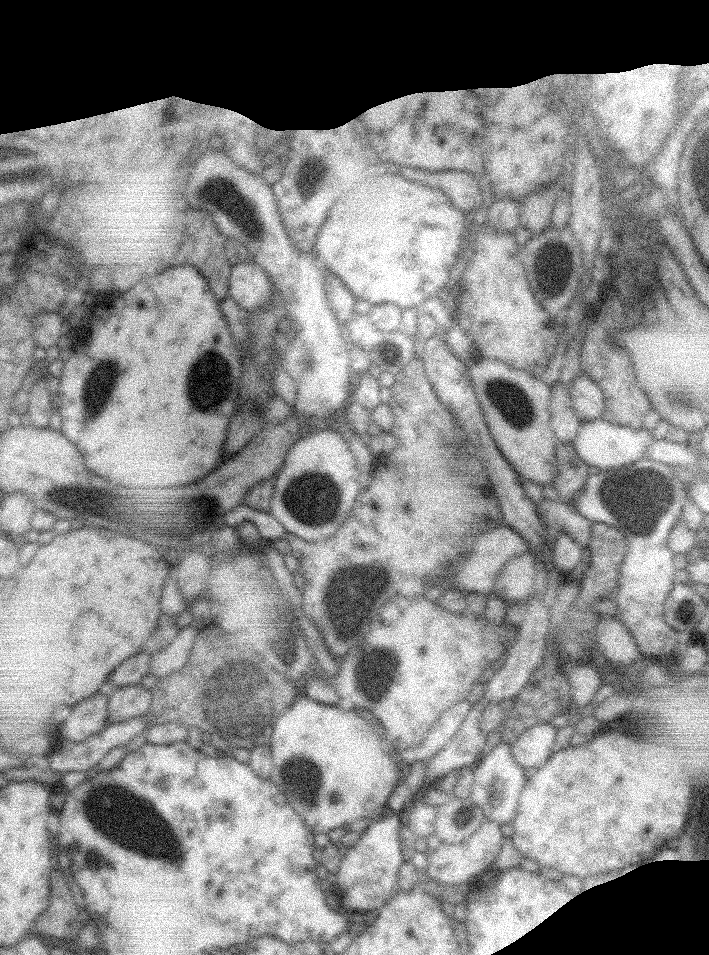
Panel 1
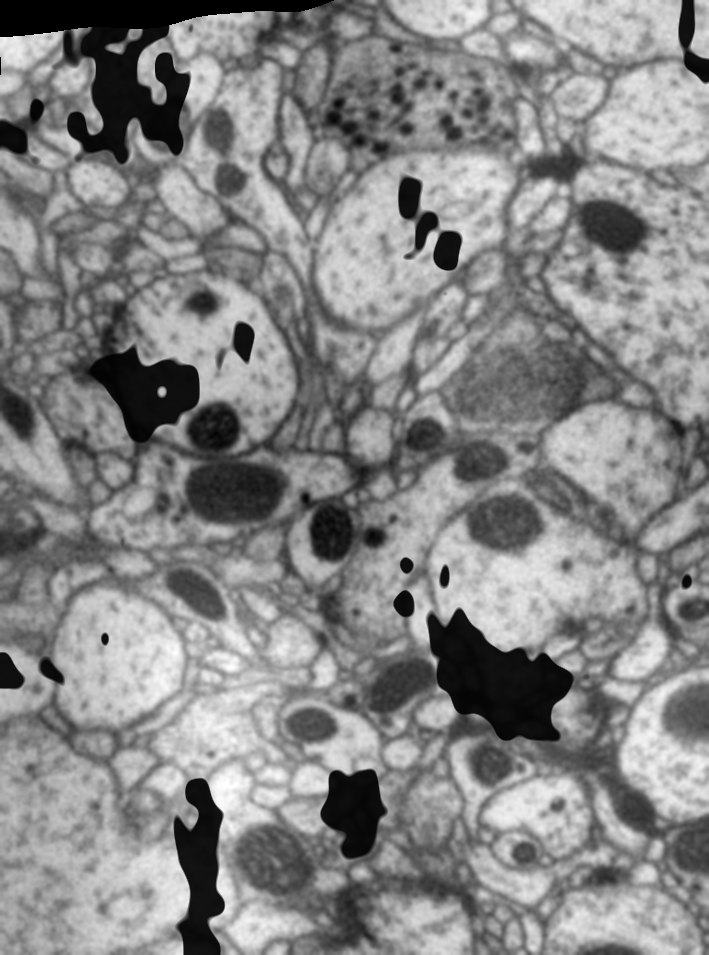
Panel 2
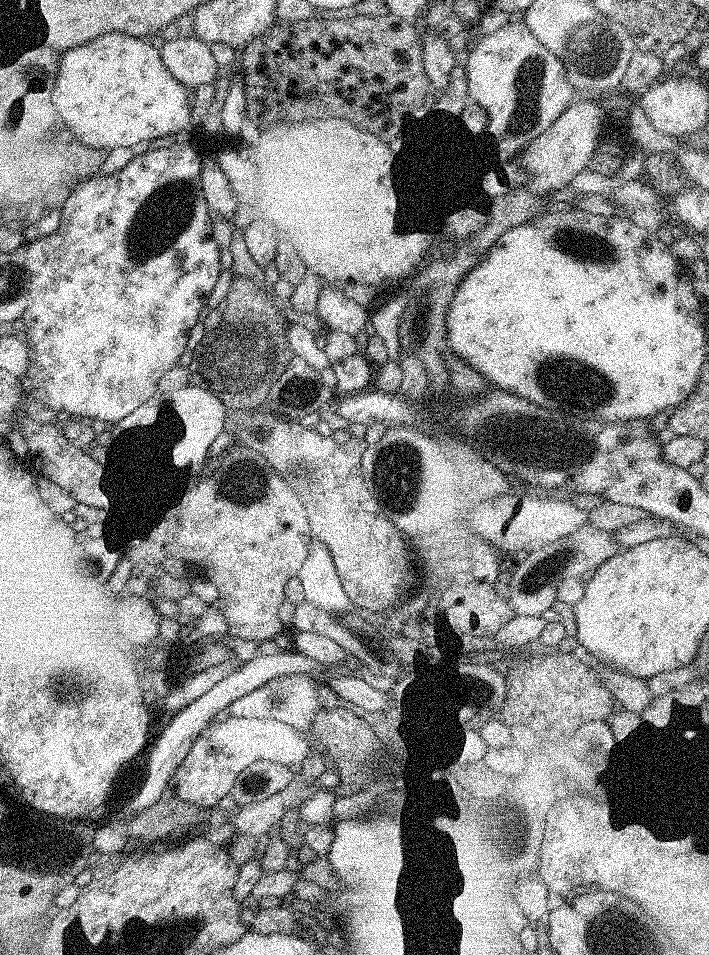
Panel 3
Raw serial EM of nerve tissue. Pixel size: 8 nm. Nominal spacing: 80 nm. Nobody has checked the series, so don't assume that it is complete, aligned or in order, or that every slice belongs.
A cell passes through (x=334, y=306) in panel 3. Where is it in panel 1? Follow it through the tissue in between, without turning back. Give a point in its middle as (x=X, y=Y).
(x=193, y=573)

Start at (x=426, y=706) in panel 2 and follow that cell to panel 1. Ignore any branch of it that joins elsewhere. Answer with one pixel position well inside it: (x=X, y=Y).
(x=514, y=584)

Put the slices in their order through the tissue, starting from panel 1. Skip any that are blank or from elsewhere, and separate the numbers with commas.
1, 3, 2

